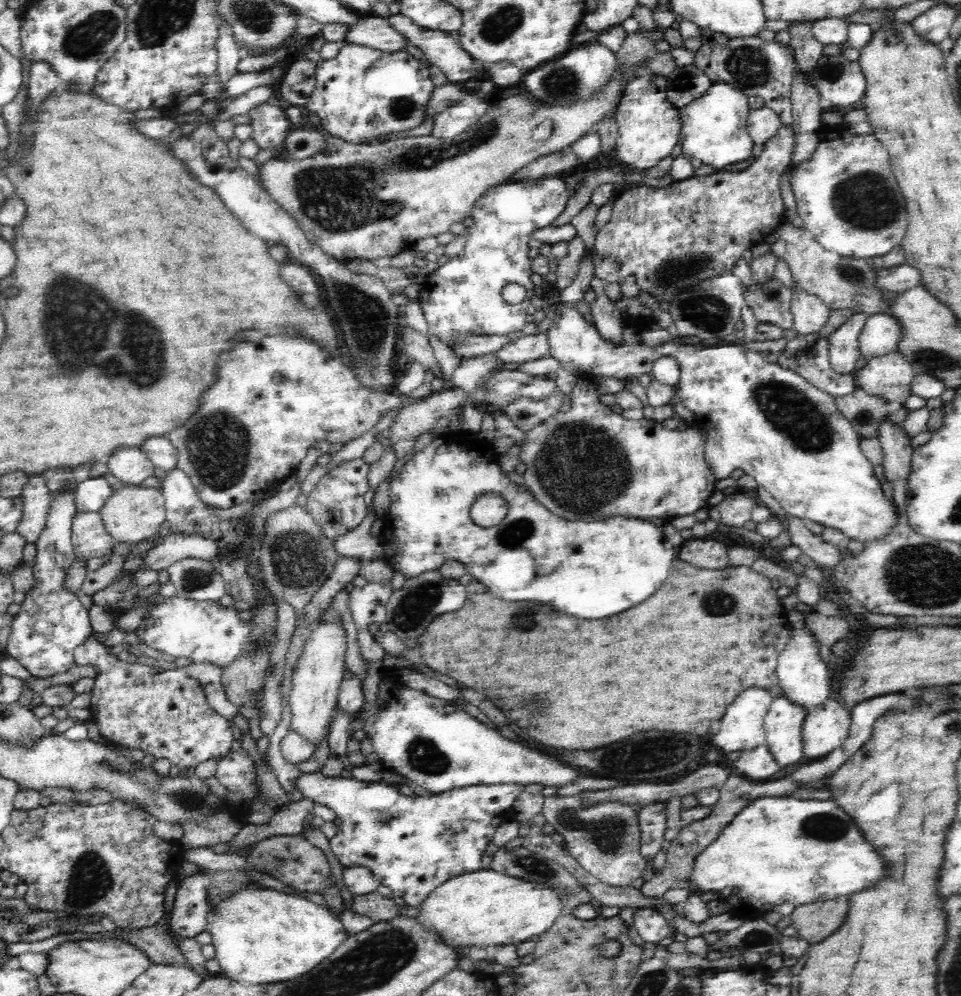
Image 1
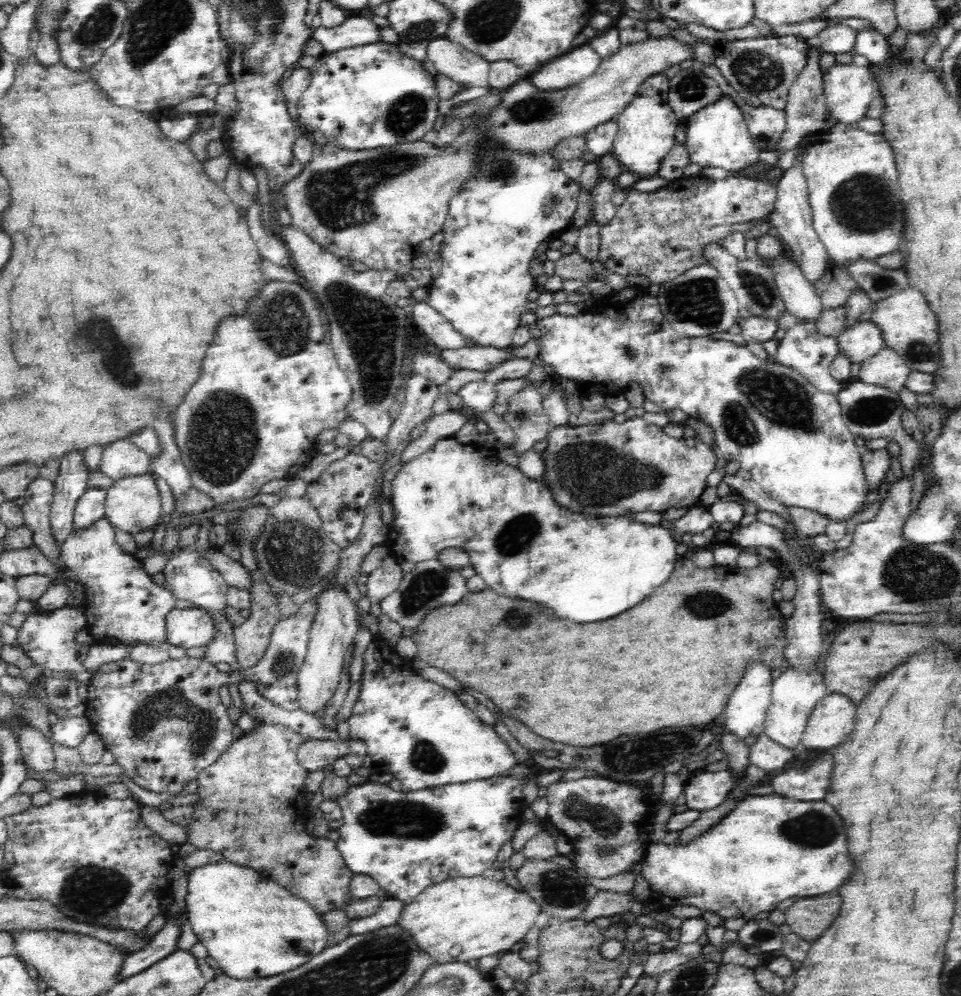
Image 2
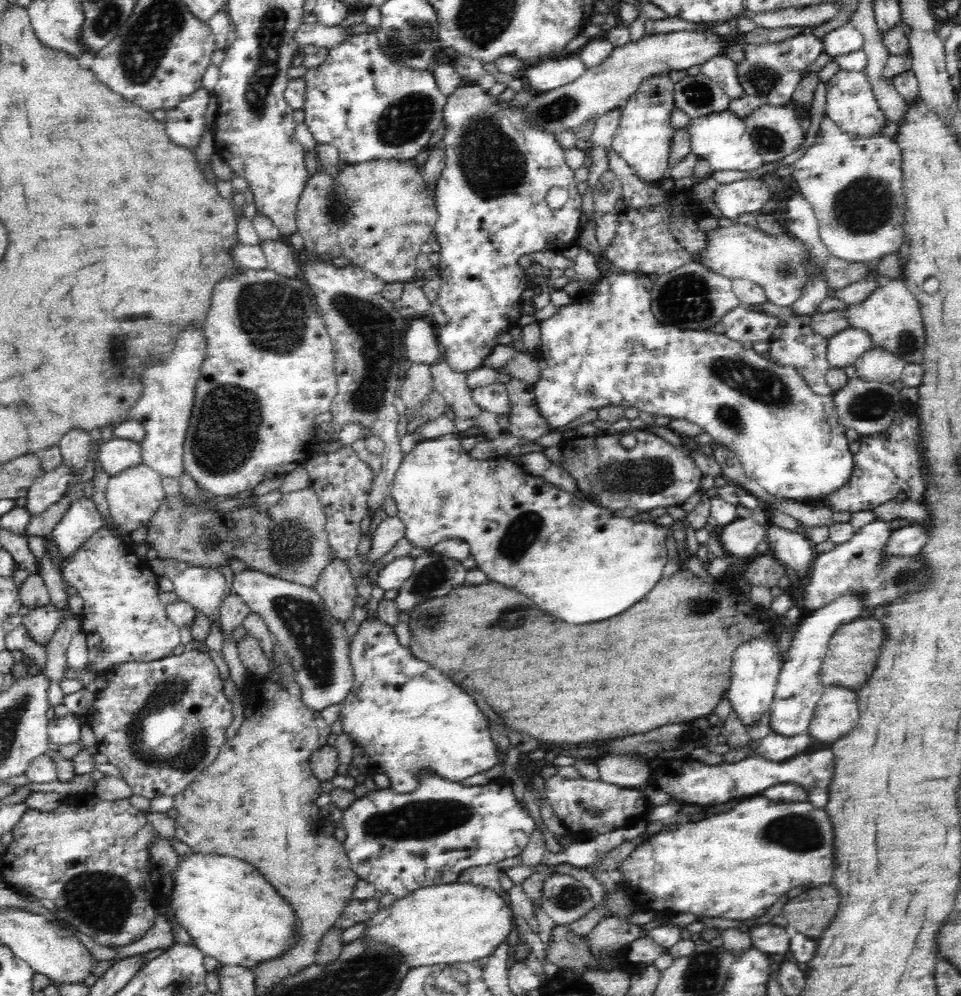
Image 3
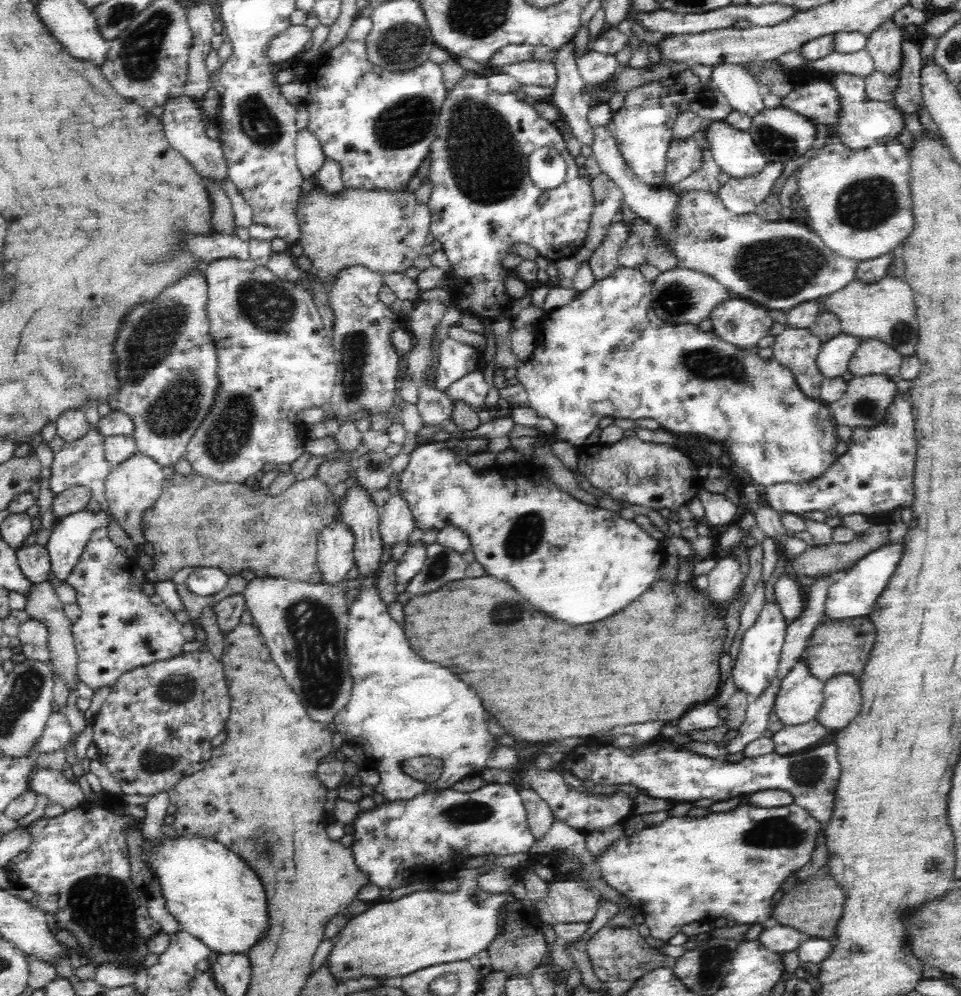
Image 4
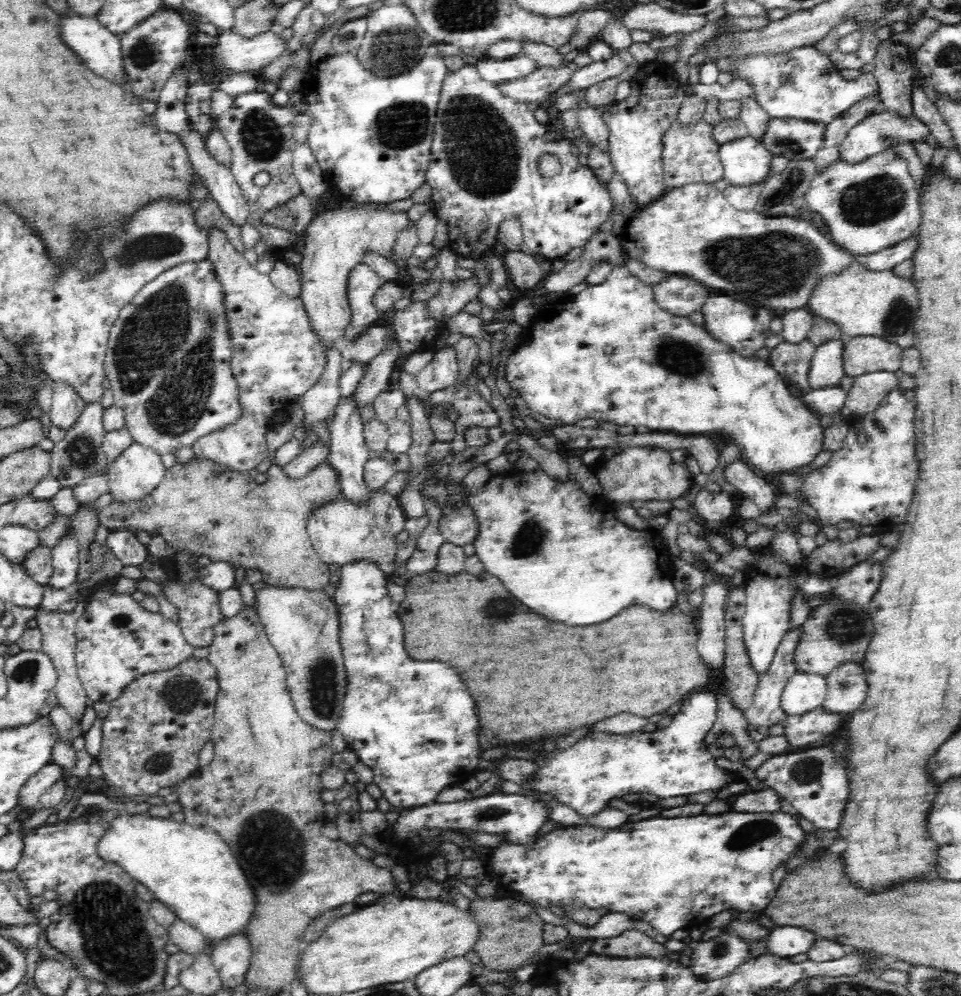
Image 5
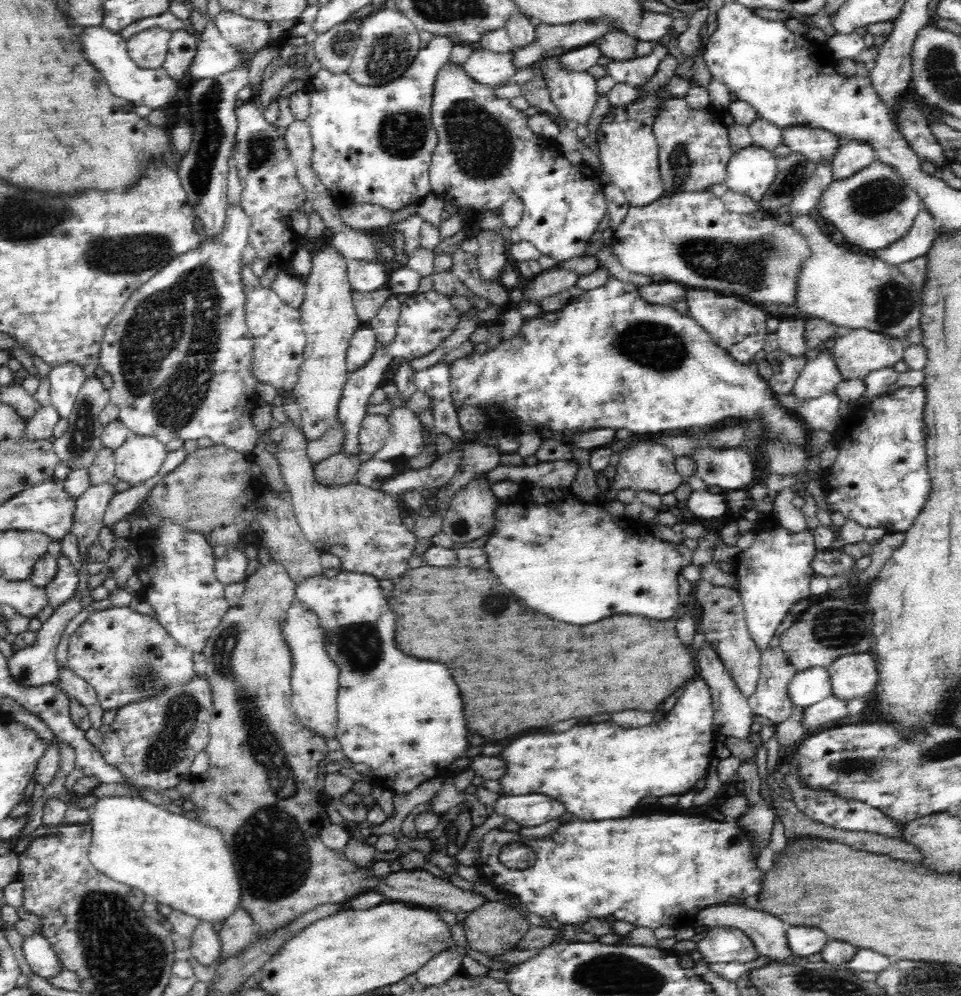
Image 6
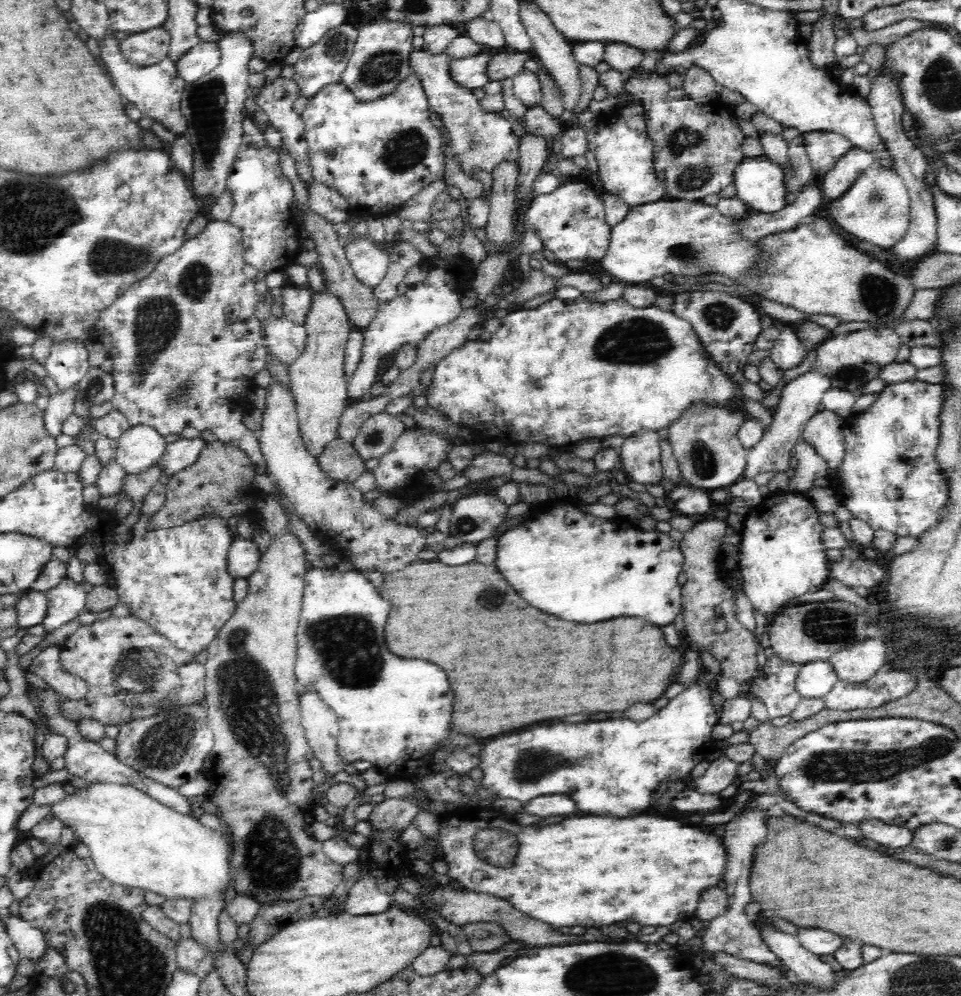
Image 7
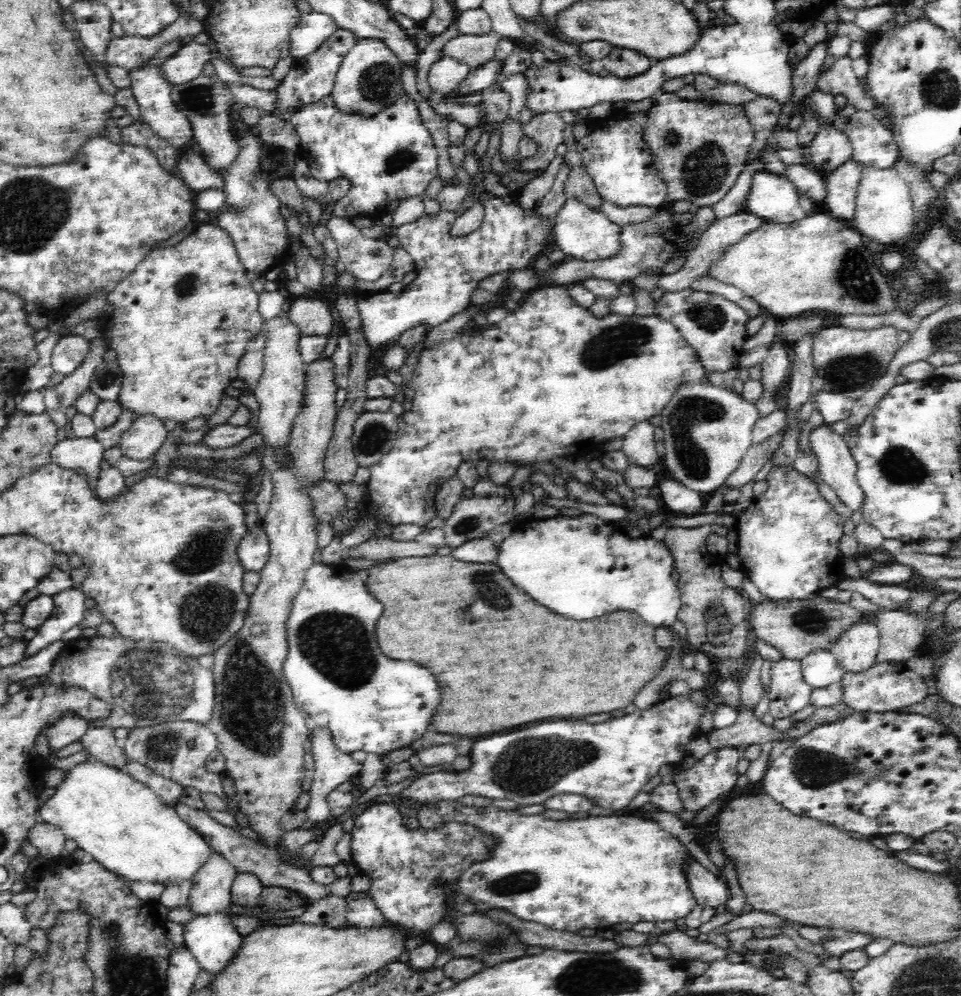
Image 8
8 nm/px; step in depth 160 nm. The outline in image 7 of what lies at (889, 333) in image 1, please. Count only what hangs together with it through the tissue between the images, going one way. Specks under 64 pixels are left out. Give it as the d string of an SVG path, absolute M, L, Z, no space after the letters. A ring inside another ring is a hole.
M810 370L783 386L782 397L778 405L773 409L772 422L770 422L768 430L765 430L762 438L748 449L742 478L753 479L758 474L770 472L770 470L782 472L788 470L790 452L792 452L794 445L801 440L805 423L818 410L818 404L821 403L823 395L829 388L828 378L825 378L822 374L817 374L816 370Z

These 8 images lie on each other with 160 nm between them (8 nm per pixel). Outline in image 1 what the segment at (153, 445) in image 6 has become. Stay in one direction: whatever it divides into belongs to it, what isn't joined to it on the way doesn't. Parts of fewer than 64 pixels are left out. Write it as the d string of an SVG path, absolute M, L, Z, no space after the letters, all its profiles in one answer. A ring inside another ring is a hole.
M127 485L113 491L99 513L107 531L114 537L116 543L133 546L144 539L148 540L152 534L156 534L166 521L165 498L159 488Z

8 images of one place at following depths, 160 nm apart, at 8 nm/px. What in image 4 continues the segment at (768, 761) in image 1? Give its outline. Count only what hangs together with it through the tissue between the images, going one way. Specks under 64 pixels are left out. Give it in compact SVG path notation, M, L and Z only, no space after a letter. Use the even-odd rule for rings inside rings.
M813 719L802 725L784 725L771 739L774 741L773 751L782 756L812 749L830 730Z

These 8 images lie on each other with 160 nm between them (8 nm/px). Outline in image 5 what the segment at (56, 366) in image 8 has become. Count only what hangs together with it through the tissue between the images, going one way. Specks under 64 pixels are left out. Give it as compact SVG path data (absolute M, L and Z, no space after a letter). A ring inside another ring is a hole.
M66 381L56 382L53 391L49 413L51 424L68 431L84 410L85 402L80 398L79 390Z

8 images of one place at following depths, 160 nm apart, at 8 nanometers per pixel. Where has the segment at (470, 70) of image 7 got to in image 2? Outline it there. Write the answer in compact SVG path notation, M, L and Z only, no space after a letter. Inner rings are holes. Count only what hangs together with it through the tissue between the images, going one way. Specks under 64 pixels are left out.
M579 44L570 52L544 63L530 75L531 83L544 92L568 88L592 76L602 60L594 47Z

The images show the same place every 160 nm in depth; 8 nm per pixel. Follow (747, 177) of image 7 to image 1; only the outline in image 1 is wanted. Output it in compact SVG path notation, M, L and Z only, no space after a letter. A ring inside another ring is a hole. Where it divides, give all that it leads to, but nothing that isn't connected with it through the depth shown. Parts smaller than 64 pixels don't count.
M724 81L713 82L704 96L681 111L682 155L688 159L696 158L717 171L748 160L754 147L747 131L747 119L751 112L748 97Z

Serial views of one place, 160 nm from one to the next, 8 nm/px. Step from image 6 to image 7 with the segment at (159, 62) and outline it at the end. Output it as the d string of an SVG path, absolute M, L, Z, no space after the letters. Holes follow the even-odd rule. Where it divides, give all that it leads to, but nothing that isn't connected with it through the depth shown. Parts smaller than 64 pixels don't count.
M164 27L132 33L117 45L121 56L134 67L158 64L164 60L171 46L171 35Z

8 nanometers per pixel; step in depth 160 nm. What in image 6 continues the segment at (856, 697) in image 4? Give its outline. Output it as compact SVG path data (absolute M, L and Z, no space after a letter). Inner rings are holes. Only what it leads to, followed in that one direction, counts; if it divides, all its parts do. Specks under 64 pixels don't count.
M868 651L838 657L827 669L831 676L831 694L840 700L871 695L879 679L878 668L875 654Z

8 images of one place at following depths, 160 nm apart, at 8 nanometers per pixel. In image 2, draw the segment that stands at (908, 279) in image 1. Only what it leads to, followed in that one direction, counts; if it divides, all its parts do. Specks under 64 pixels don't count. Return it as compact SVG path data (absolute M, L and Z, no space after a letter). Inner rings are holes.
M858 261L853 264L841 266L841 270L860 285L860 289L874 302L884 297L892 296L898 289L906 288L908 275L902 269L892 270L884 268L874 261Z

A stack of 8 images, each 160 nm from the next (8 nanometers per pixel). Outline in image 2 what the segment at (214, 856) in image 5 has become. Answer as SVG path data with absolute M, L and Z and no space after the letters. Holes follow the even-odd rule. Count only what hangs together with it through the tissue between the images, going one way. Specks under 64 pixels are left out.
M216 862L216 864L206 864L196 868L194 872L187 874L188 894L186 894L185 916L187 922L191 924L192 930L202 944L208 949L208 954L218 962L218 973L231 976L238 980L250 980L254 978L264 978L264 976L276 976L277 973L288 972L292 968L298 968L301 964L306 964L308 960L318 956L325 948L328 942L328 927L324 923L322 916L316 914L312 906L304 900L294 896L288 889L281 887L277 882L266 879L255 869L248 866L228 862Z

